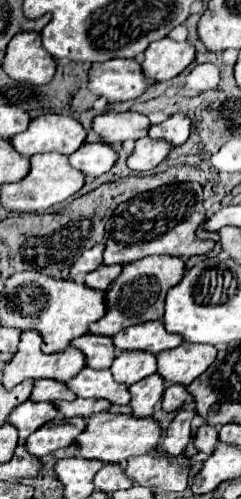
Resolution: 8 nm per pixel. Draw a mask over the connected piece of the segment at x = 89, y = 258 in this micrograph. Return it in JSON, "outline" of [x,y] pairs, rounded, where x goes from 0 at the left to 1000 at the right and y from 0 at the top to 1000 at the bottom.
{"outline":[[[415,485],[407,493],[382,493],[373,501],[349,501],[349,509],[299,529],[299,537],[290,537],[290,557],[315,561],[315,565],[349,561],[349,553],[357,553],[365,545],[398,541],[398,537],[423,529],[423,521],[432,521],[423,513],[432,513],[432,489],[423,489],[423,485]]]}

